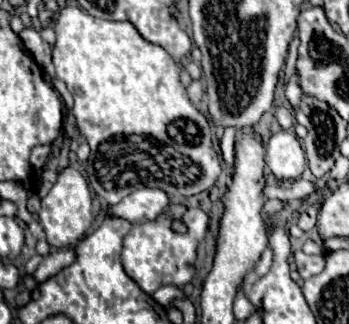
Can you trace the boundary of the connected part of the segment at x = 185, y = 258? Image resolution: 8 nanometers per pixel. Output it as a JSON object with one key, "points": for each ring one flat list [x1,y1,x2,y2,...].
{"points":[[190,209,184,215,184,223,188,225,188,233,180,235,170,229,170,219,166,215,160,215,156,221,144,221,130,229,130,233,124,237,122,247,122,265,128,277,148,295,158,291,162,285,176,285,182,287,190,283,194,275,194,261,198,243,204,239,208,231,208,215,202,209]]}

